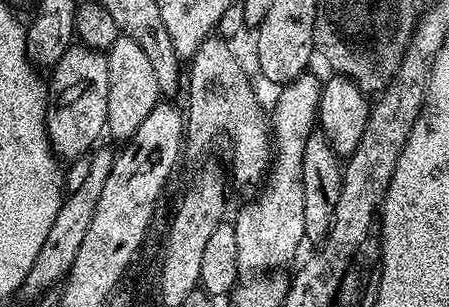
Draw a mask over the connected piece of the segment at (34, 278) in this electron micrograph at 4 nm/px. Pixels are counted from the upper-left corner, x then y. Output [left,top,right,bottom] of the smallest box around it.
[26,148,116,291]

